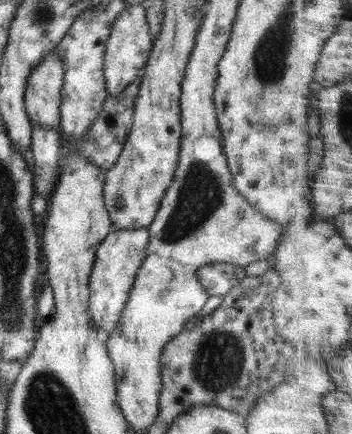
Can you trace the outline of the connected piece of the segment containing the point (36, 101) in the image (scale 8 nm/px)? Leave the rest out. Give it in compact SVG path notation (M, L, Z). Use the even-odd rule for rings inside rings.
M58 50L44 56L25 89L25 110L32 124L46 126L57 132L61 124L61 89L64 83L64 67Z

